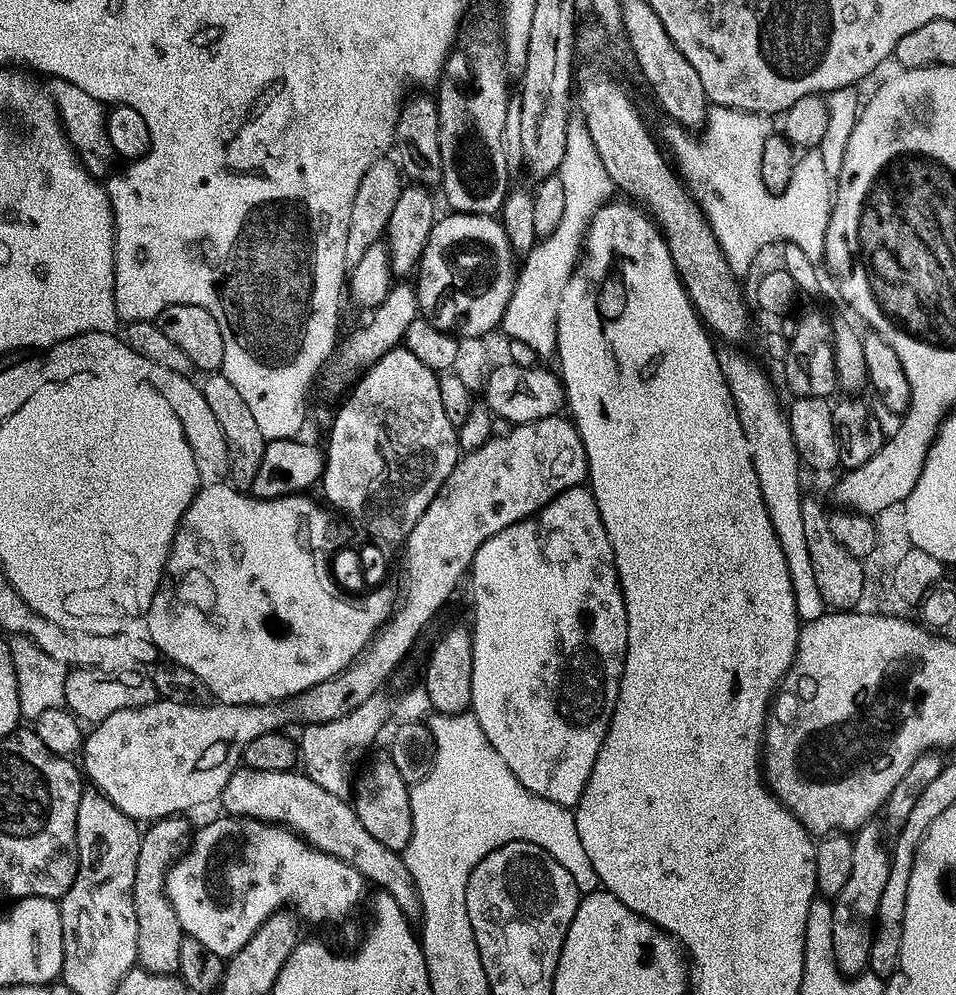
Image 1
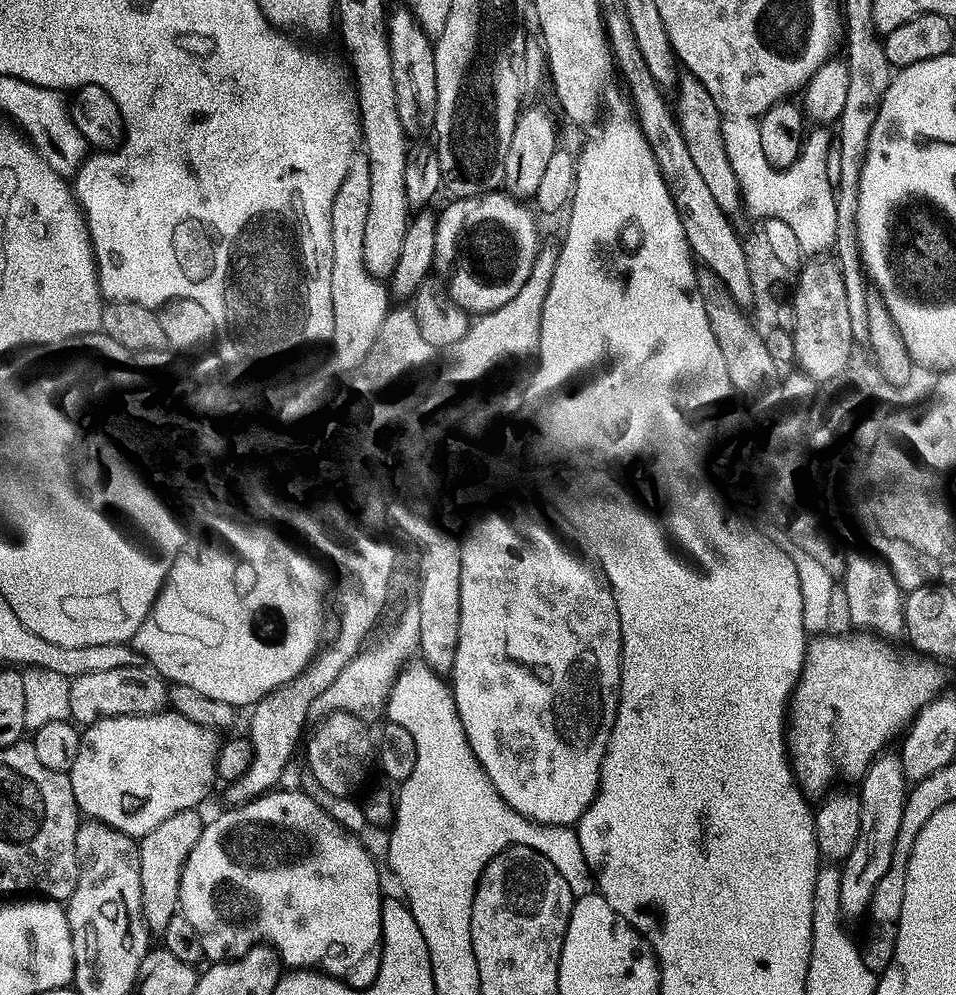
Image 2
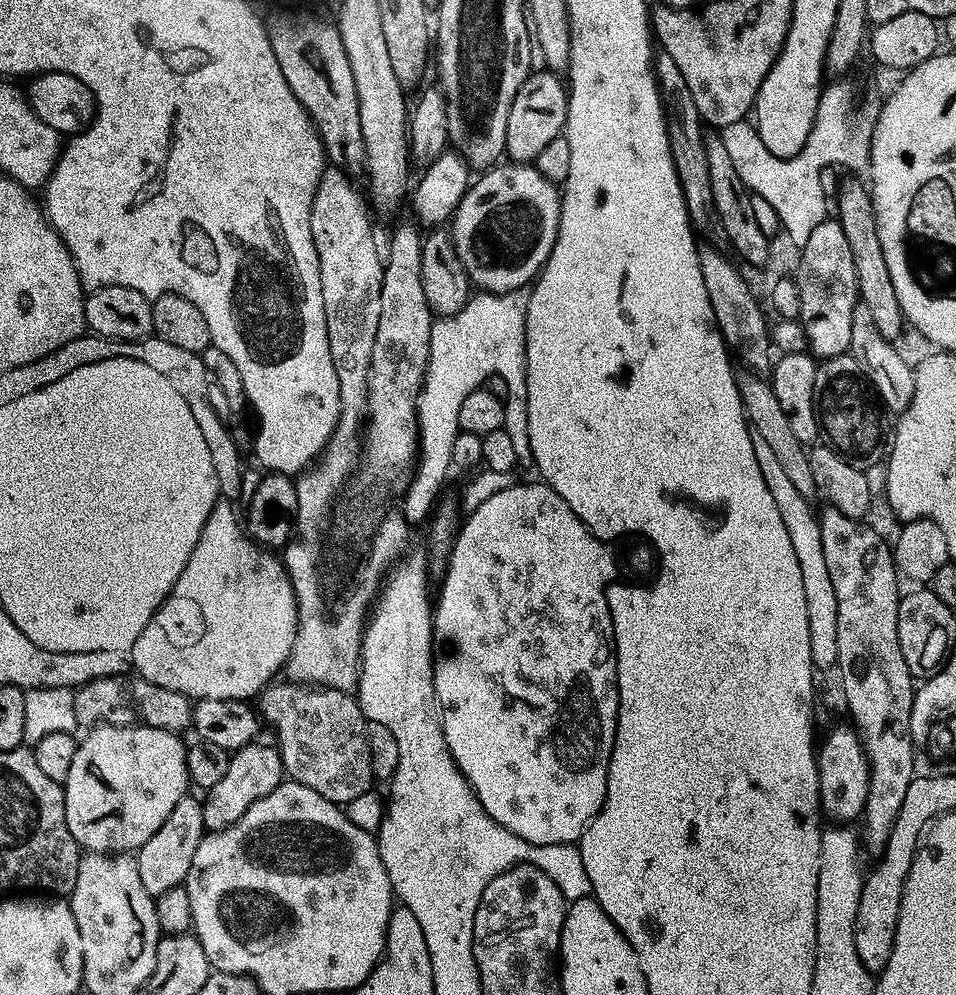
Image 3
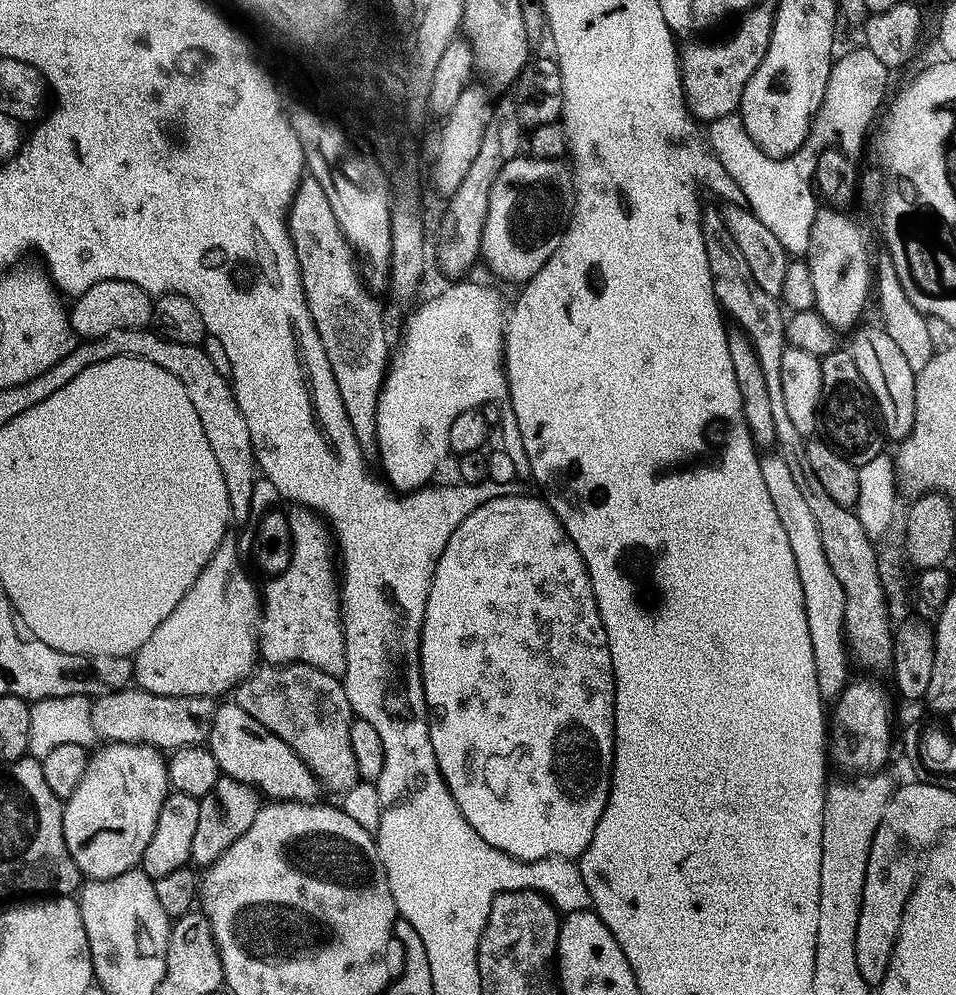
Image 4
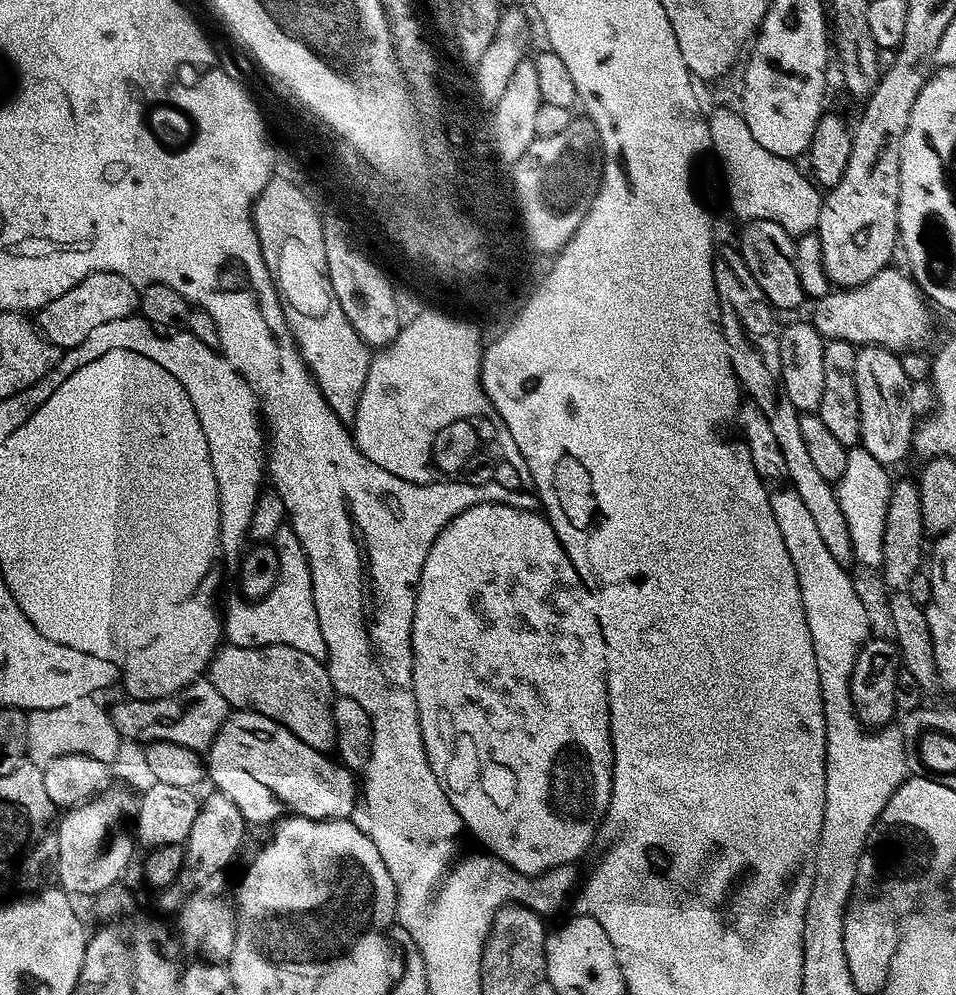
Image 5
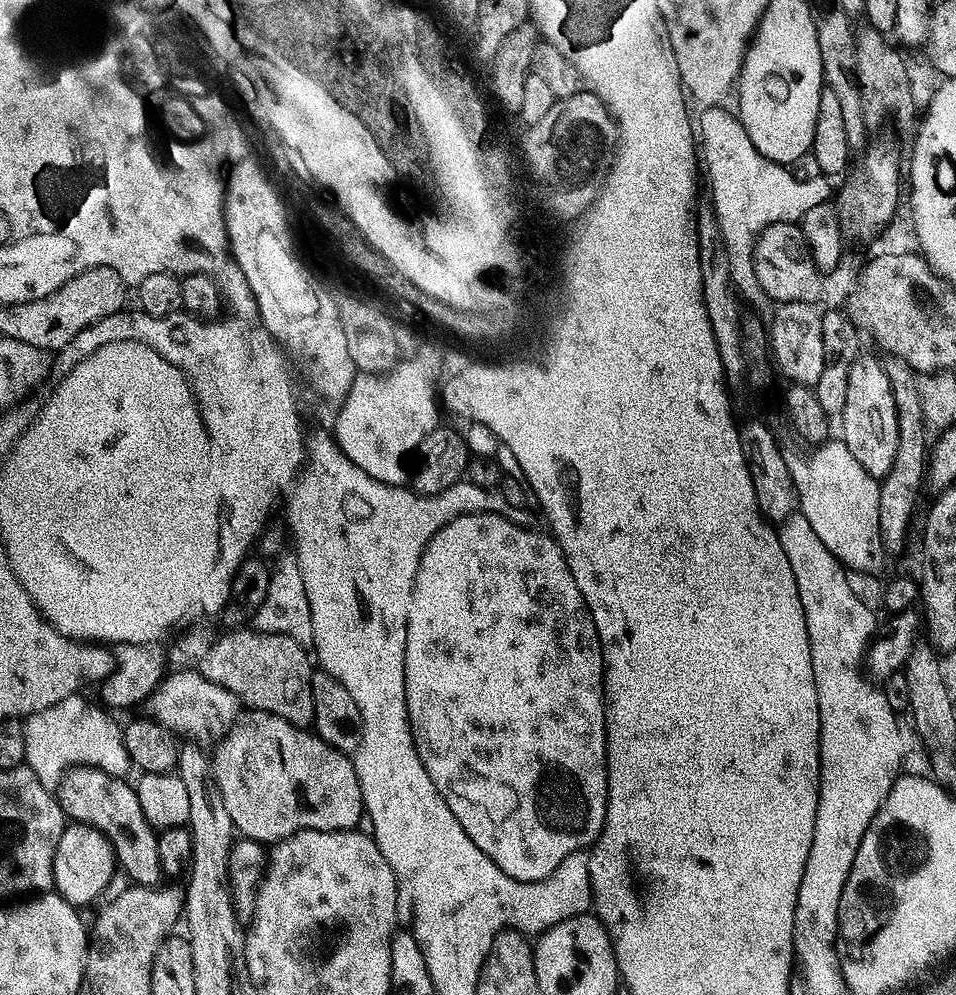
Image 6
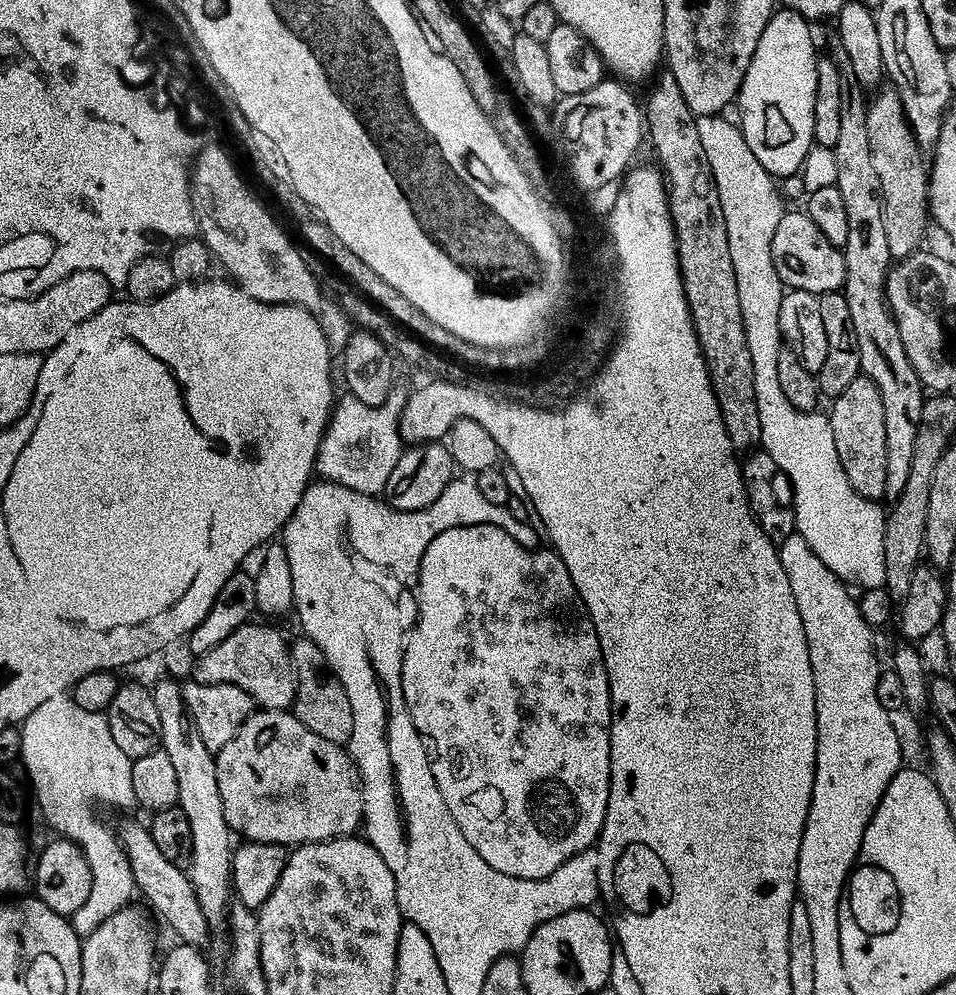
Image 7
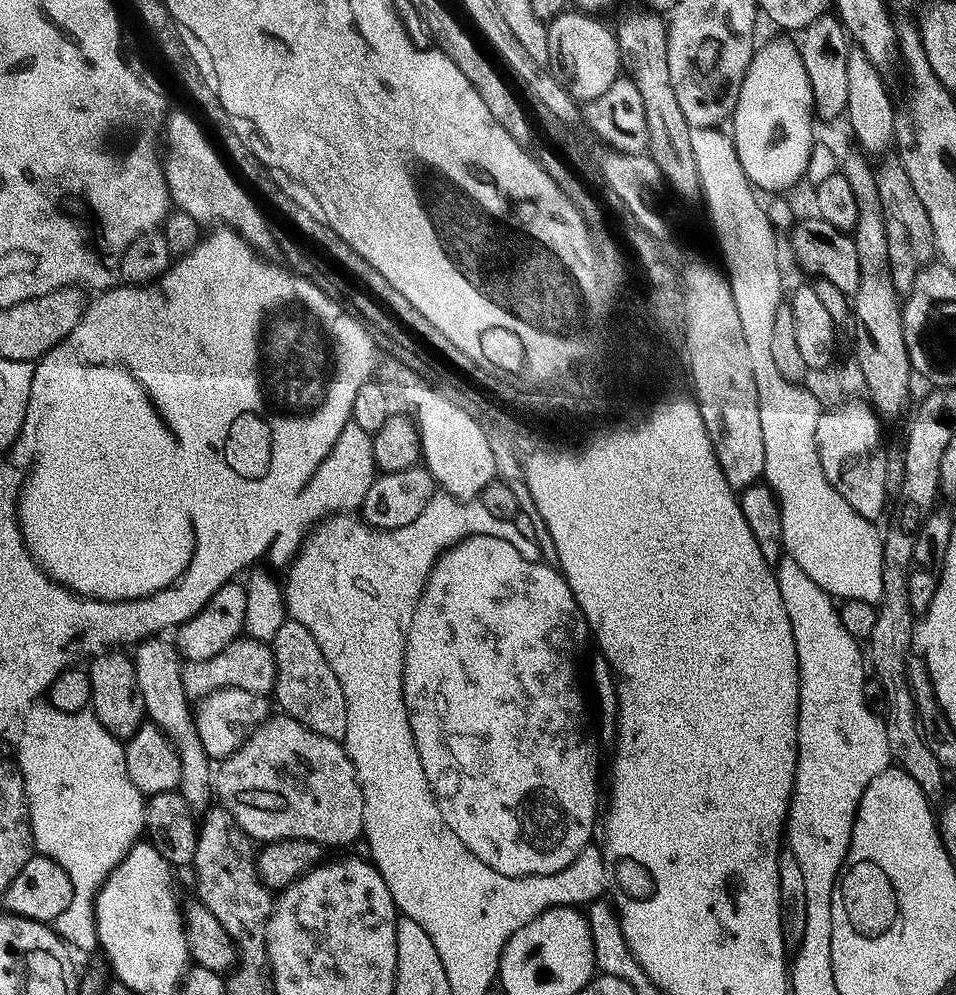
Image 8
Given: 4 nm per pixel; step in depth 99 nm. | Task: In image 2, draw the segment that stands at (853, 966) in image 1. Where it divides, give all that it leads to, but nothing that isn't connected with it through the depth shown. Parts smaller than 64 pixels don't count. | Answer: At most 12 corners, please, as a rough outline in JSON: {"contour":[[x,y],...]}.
{"contour":[[881,752],[859,781],[858,842],[840,909],[865,915],[890,870],[909,787]]}

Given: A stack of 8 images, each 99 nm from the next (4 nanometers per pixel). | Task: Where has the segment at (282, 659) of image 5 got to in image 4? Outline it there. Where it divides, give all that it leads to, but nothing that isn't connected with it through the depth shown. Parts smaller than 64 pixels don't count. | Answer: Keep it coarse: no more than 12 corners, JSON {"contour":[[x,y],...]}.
{"contour":[[264,662],[234,703],[278,734],[327,791],[360,776],[343,683]]}

